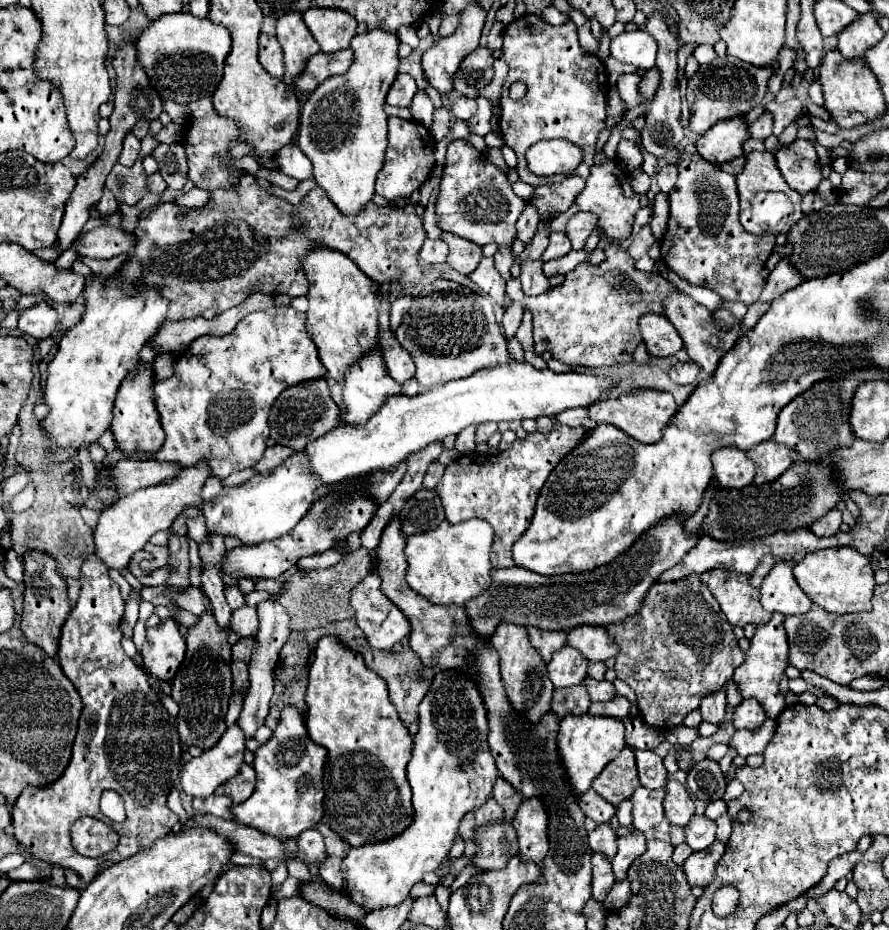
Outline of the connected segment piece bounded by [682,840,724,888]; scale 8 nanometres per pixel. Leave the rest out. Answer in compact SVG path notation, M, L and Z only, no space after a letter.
M714 840L708 850L692 852L684 862L684 872L690 882L690 886L708 886L716 878L716 866L724 854L724 844L720 840Z

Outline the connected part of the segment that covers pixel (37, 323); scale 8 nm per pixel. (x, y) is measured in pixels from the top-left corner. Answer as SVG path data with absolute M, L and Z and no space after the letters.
M40 302L40 304L34 304L26 310L22 310L20 320L18 320L18 328L22 332L26 332L28 336L42 340L42 338L52 336L52 332L58 326L58 320L60 320L58 312L48 302Z

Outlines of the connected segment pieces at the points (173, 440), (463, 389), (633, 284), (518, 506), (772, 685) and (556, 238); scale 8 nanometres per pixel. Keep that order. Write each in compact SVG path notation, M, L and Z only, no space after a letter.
M274 306L264 312L252 312L242 318L230 334L200 336L190 344L190 348L176 360L174 376L160 380L154 390L154 402L166 432L162 448L152 454L122 452L122 458L180 462L182 466L198 466L198 462L204 462L214 476L224 480L232 472L252 468L262 458L268 440L268 412L280 392L318 376L324 376L324 366L318 358L316 344L304 326L302 312L296 312L292 306Z
M528 362L500 364L478 370L468 378L434 386L414 398L404 394L390 398L364 426L340 424L328 434L312 440L304 454L308 456L312 474L318 476L322 484L334 484L378 468L390 468L408 454L444 440L450 434L458 434L470 424L556 416L568 408L588 406L596 402L608 386L608 380L588 374L556 374L548 368L536 370Z
M610 242L604 248L604 254L606 260L602 264L580 264L564 276L560 286L530 299L523 294L518 278L507 281L506 294L511 301L532 312L534 352L538 356L550 352L556 360L574 366L626 364L642 342L638 330L640 316L648 312L662 314L662 298L668 296L674 286L662 276L640 272L628 250L616 242Z
M554 424L550 434L532 432L524 440L516 440L508 450L488 456L460 456L446 466L446 472L436 486L440 494L446 520L450 524L464 522L468 518L482 518L494 528L494 552L490 554L494 568L512 568L512 546L524 530L528 530L538 492L544 486L552 468L564 458L582 438L584 428L570 428L566 424Z
M772 614L772 620L768 624L756 626L756 632L750 640L750 648L746 650L746 660L742 666L734 670L732 682L738 686L742 698L756 698L764 706L768 718L778 718L778 714L786 706L784 696L778 692L786 666L788 666L788 638L784 630L784 614Z
M552 232L550 234L550 244L542 256L542 260L552 260L552 258L560 258L564 254L568 254L572 250L572 244L568 242L568 236L564 232Z

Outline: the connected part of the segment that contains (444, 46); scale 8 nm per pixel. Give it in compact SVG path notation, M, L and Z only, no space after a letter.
M468 4L468 8L462 12L462 22L458 26L458 30L448 36L448 38L440 38L440 42L436 46L430 46L428 50L424 50L422 54L422 68L426 72L428 82L438 90L438 94L452 94L454 90L454 78L456 78L456 70L460 68L460 62L464 60L464 56L468 56L472 50L478 48L478 40L480 40L480 32L484 26L484 18L486 12L476 4Z

